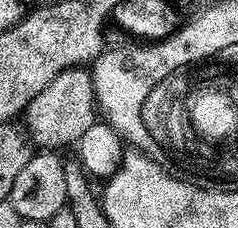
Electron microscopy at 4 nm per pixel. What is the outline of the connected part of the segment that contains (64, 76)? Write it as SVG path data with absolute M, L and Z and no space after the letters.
M74 68L59 72L59 76L55 76L55 80L51 80L51 84L47 84L47 88L43 88L43 92L35 96L35 100L31 100L31 104L23 112L24 118L28 141L34 147L61 148L57 146L80 143L83 132L87 132L87 128L91 128L95 121L95 99L90 71Z

